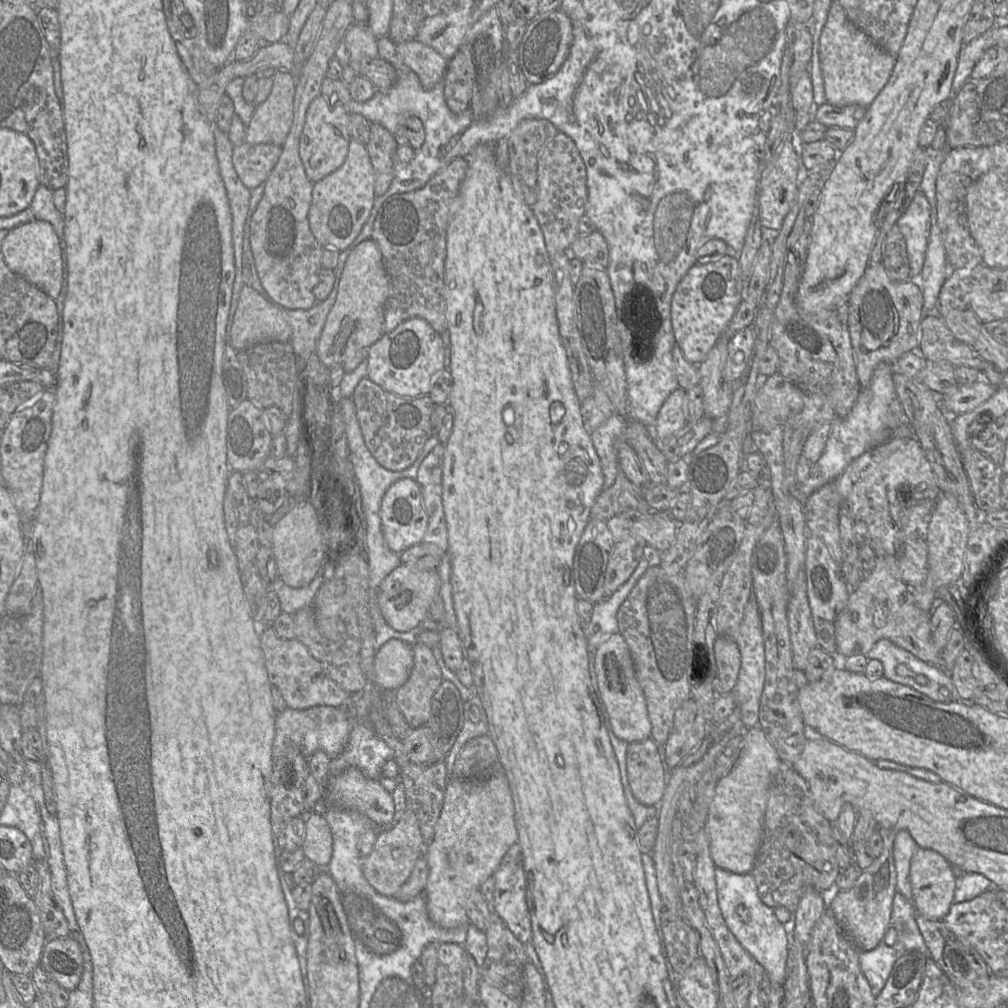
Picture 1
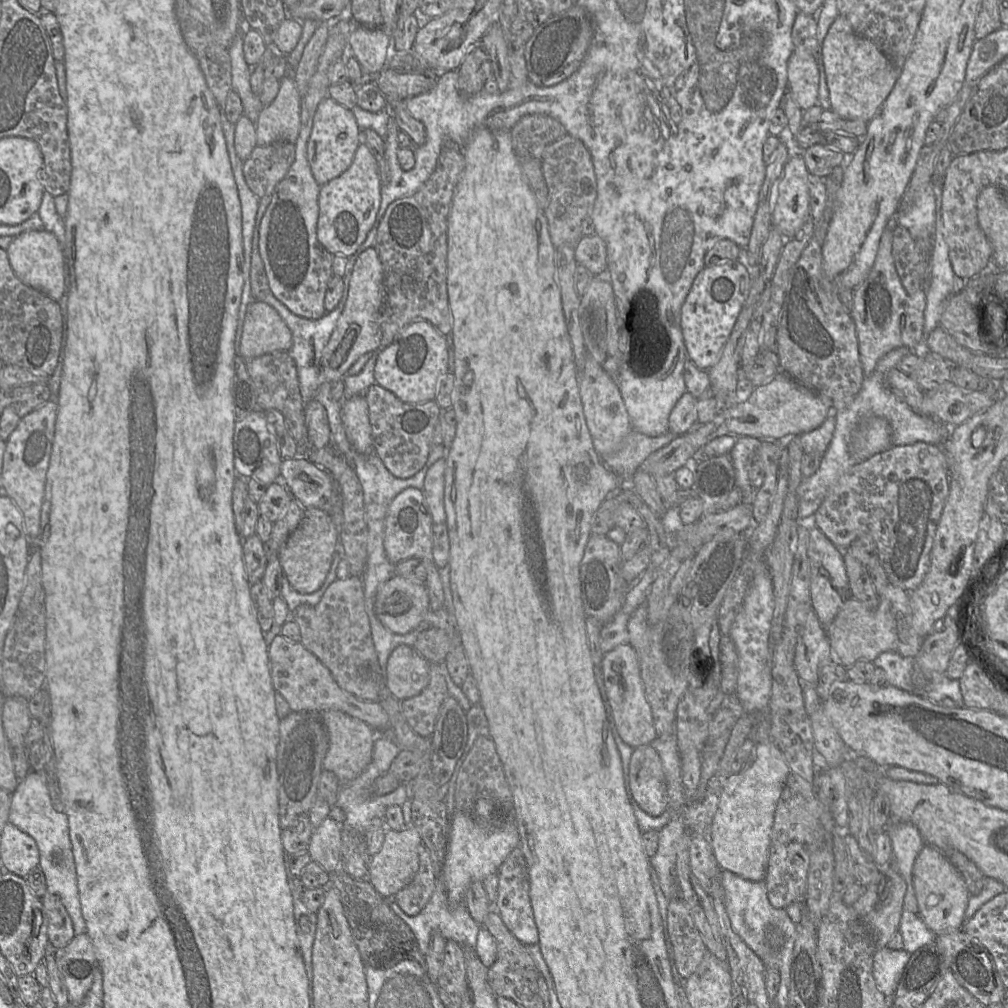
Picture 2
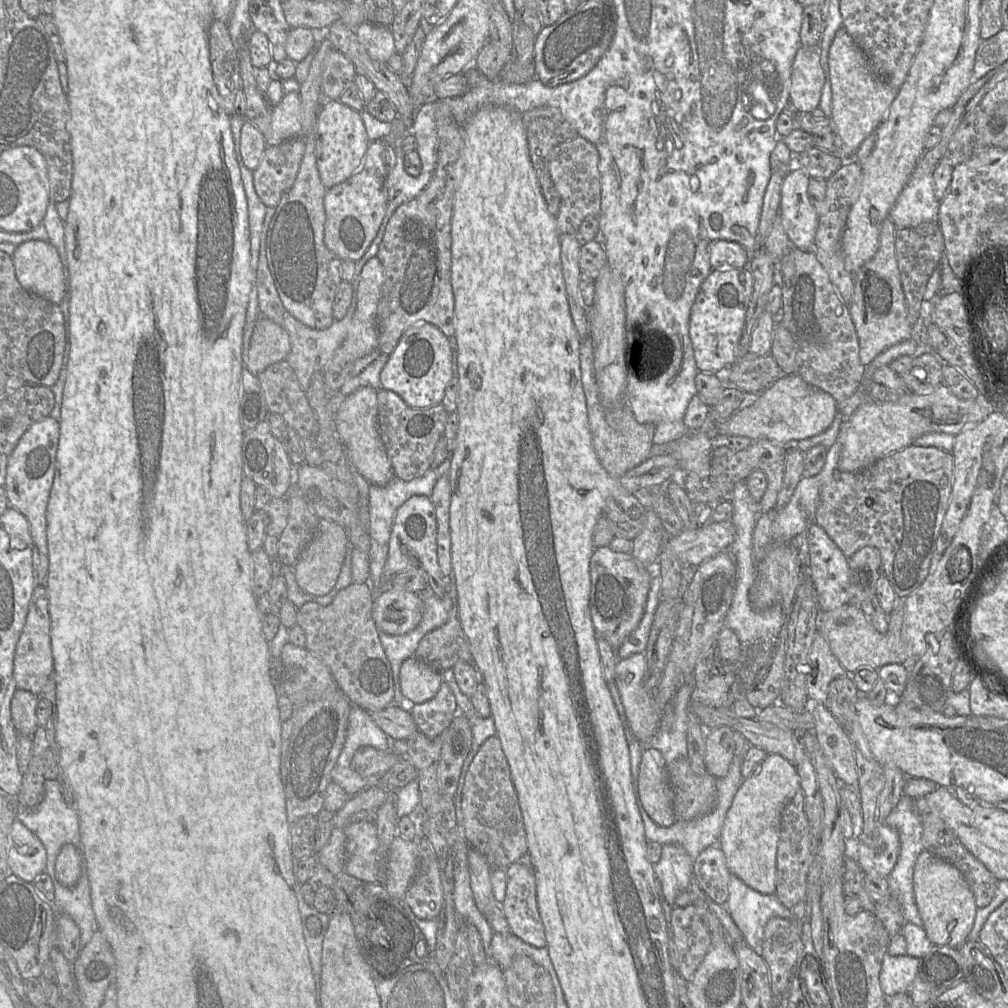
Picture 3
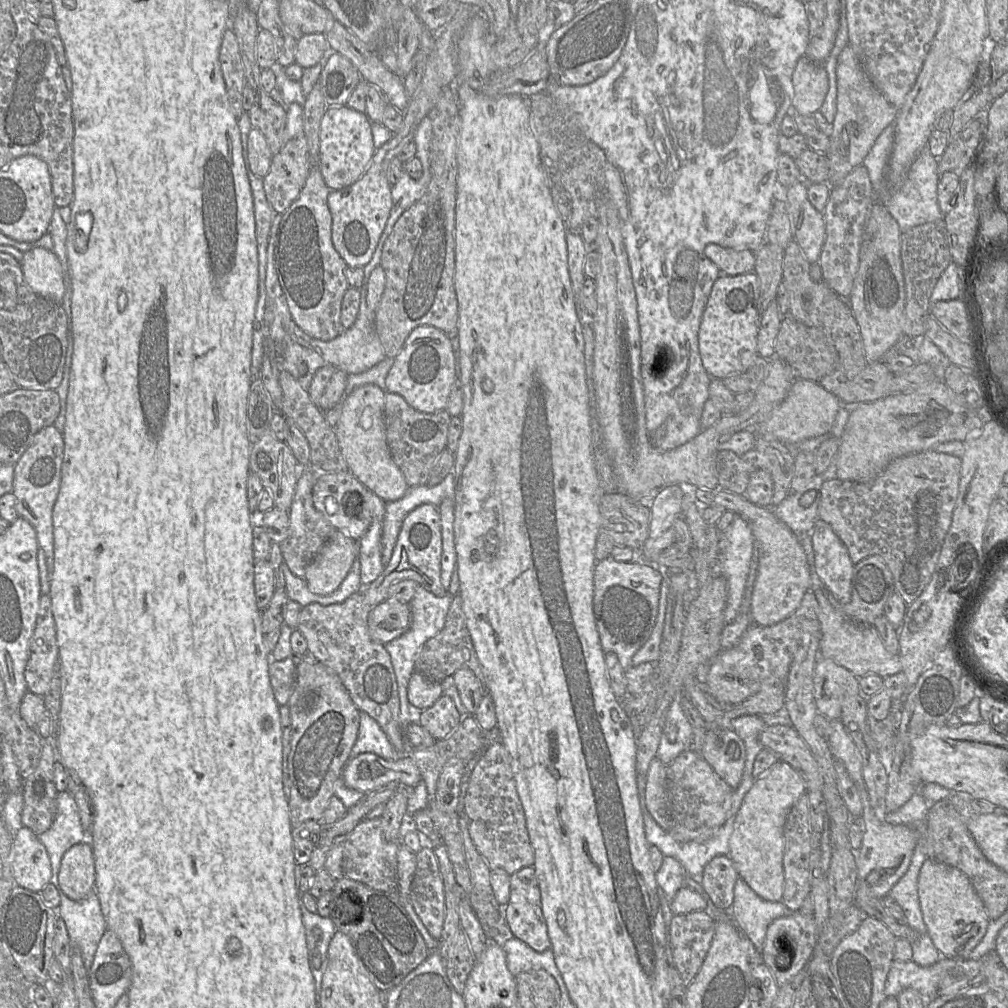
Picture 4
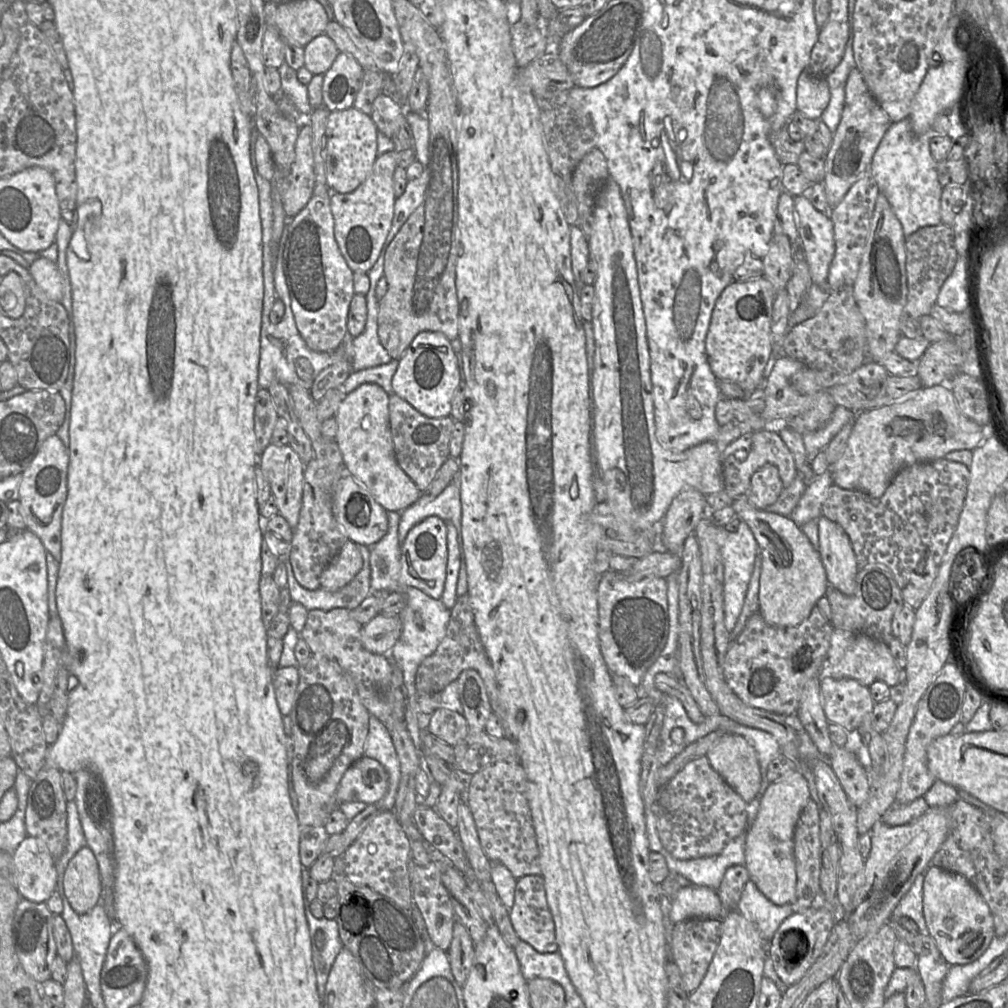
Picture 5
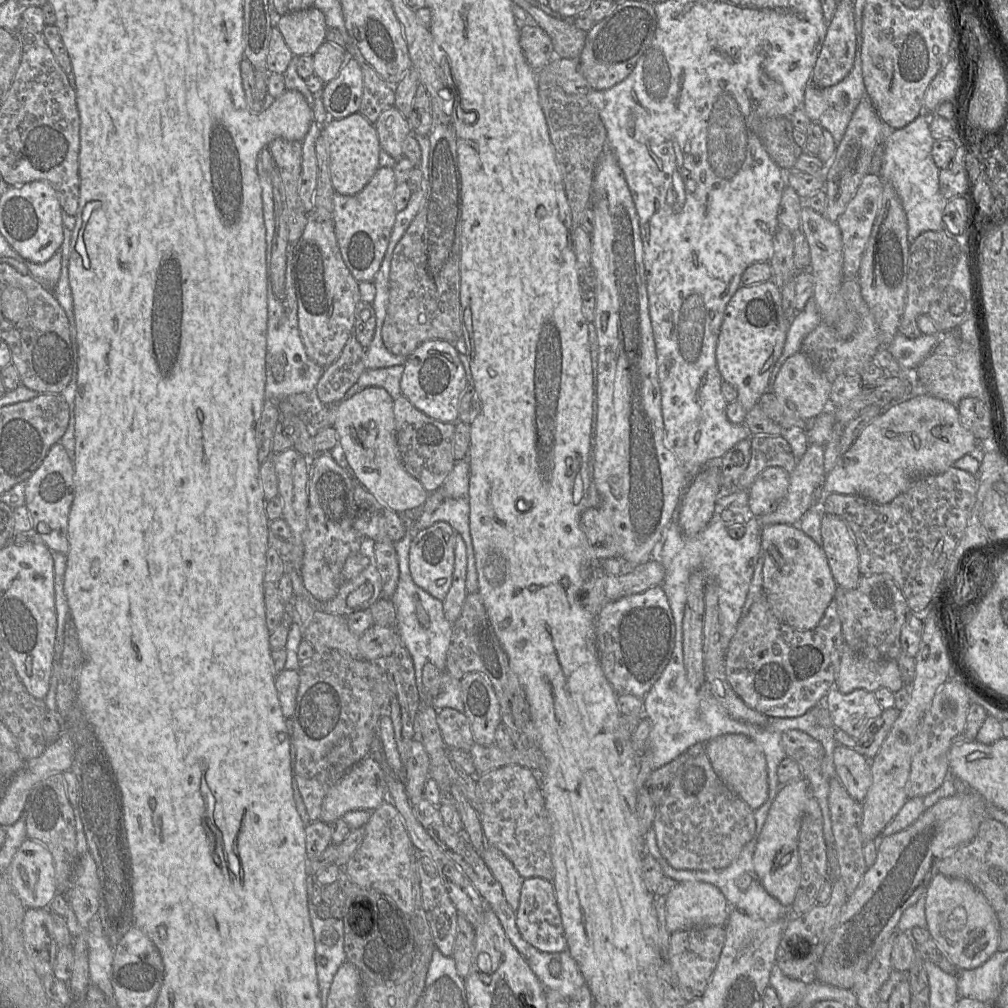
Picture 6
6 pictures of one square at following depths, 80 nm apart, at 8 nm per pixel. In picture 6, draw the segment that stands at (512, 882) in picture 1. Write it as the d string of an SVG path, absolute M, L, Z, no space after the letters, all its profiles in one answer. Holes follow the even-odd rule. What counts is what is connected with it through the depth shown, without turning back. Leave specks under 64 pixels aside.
M540 877L526 878L521 888L519 907L515 913L519 932L530 945L546 953L567 950L567 940L552 882Z

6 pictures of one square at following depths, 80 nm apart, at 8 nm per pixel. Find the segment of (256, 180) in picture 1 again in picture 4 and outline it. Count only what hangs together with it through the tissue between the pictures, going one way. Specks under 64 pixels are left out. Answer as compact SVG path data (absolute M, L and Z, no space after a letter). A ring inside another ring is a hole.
M304 133L289 140L272 156L269 173L263 178L263 187L276 213L284 213L299 197L310 169L309 146Z

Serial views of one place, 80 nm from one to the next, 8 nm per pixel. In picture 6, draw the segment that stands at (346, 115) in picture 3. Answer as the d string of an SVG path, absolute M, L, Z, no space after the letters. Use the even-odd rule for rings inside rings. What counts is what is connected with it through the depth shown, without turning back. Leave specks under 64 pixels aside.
M356 112L345 118L330 118L324 125L327 139L329 169L332 185L339 194L355 194L361 191L380 167L381 145L375 125L362 113Z

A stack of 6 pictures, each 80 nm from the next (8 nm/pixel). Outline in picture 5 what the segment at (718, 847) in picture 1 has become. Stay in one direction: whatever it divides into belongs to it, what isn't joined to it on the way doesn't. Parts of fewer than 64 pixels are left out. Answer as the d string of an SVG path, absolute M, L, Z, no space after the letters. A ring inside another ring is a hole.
M795 769L778 781L771 782L759 795L758 811L745 835L745 861L750 880L762 894L777 905L790 904L796 891L794 833L801 811L811 798L809 784Z

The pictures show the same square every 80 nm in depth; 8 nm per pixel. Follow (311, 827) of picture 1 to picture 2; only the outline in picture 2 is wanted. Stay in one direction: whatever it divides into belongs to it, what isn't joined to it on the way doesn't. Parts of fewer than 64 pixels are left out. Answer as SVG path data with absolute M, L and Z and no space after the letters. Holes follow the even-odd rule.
M327 817L313 830L308 853L328 873L339 871L341 866L342 825Z

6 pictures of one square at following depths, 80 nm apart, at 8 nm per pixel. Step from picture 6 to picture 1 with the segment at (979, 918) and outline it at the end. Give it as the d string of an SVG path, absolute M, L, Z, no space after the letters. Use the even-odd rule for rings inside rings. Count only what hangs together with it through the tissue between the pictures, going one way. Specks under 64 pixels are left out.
M919 848L910 864L910 883L916 911L928 919L942 921L954 903L956 879L956 870L941 854L931 849Z

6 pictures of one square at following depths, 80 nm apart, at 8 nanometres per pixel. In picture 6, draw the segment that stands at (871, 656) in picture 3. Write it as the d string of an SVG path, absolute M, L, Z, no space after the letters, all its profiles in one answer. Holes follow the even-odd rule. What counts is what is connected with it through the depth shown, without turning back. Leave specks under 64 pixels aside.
M845 643L835 686L841 693L848 694L856 689L874 693L880 688L895 693L905 685L896 661L867 659Z

